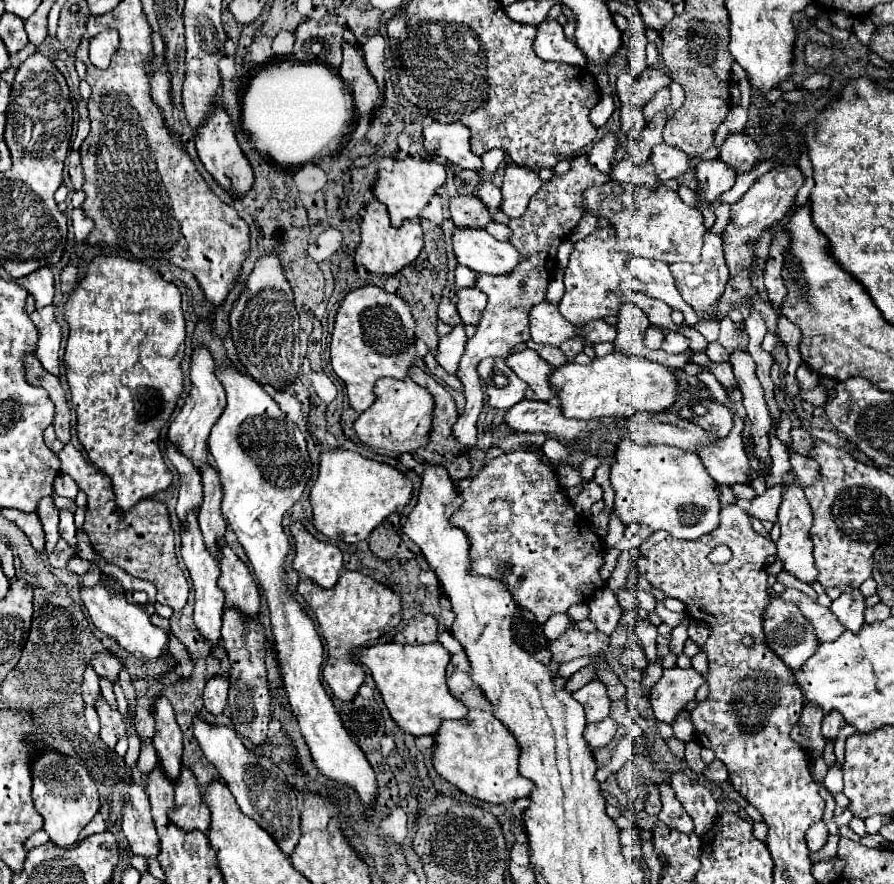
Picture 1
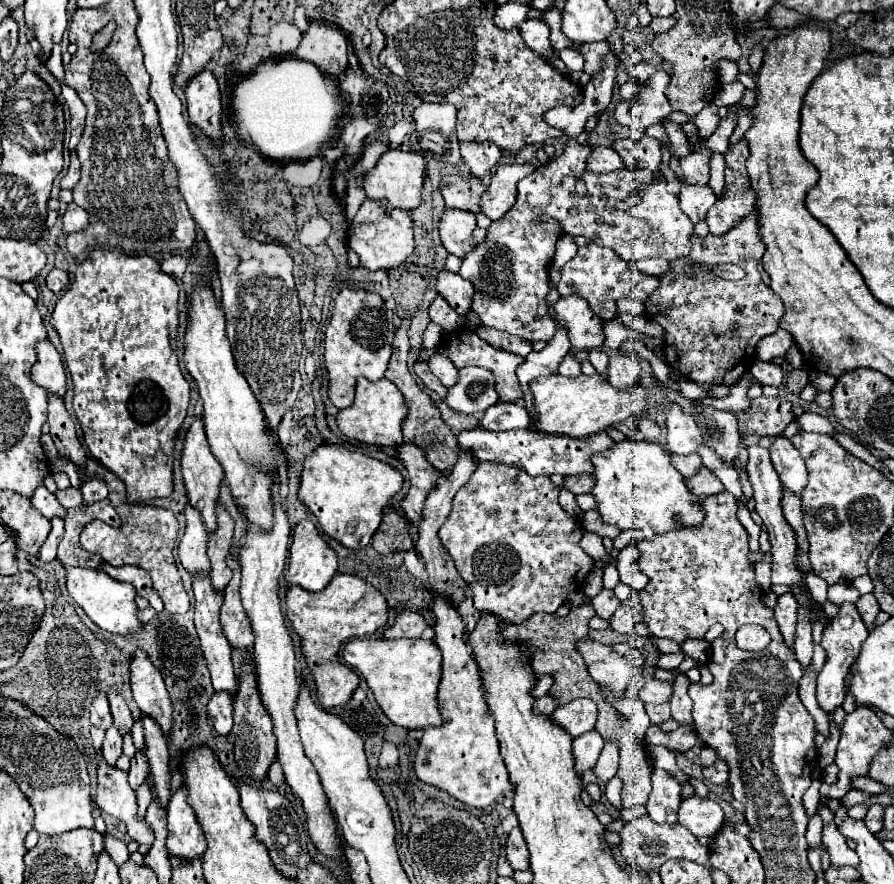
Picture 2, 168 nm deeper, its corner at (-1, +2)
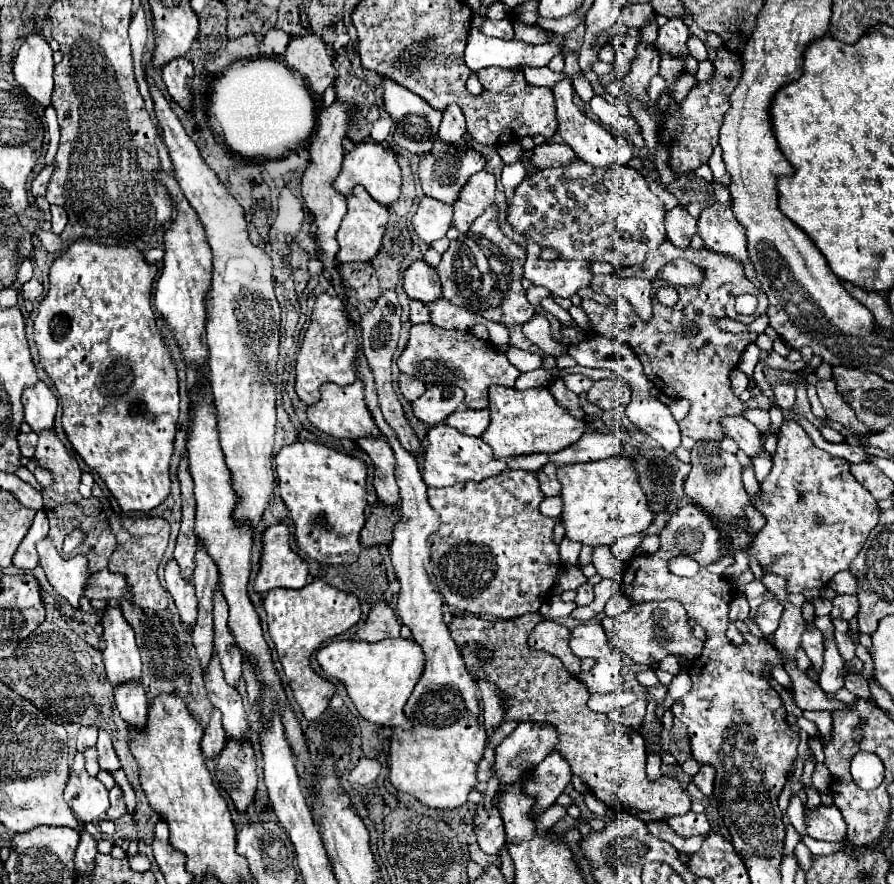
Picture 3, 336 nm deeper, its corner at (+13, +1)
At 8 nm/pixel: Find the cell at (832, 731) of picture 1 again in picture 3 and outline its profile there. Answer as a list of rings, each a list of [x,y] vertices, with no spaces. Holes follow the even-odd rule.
[[[831,618],[831,624],[833,624],[833,638],[835,638],[835,644],[837,644],[837,650],[844,660],[852,660],[855,657],[855,646],[851,642],[849,622],[845,622],[841,618]]]

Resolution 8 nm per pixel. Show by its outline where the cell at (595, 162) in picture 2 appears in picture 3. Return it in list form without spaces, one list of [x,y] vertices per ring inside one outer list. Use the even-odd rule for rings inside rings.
[[[545,142],[533,148],[533,156],[529,164],[535,168],[561,168],[561,166],[569,166],[573,160],[577,160],[577,154],[567,144]]]

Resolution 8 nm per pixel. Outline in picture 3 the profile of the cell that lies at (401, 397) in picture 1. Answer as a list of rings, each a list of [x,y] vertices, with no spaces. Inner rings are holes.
[[[355,380],[351,386],[337,386],[337,384],[325,384],[321,388],[321,400],[307,410],[309,422],[319,428],[321,432],[333,436],[333,438],[349,438],[349,440],[361,440],[367,436],[379,438],[381,430],[377,428],[373,416],[369,414],[369,408],[365,404],[365,384],[363,380]]]

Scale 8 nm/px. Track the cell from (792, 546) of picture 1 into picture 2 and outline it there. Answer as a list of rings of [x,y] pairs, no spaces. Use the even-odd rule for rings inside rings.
[[[783,435],[775,437],[769,451],[771,451],[771,461],[775,465],[775,471],[781,477],[783,487],[801,495],[803,487],[807,485],[807,469],[799,451]]]

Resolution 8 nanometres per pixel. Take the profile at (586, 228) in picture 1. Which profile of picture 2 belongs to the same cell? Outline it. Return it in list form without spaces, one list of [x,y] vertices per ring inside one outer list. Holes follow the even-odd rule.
[[[563,235],[563,237],[557,241],[557,253],[555,253],[555,257],[553,257],[551,269],[561,271],[563,265],[565,265],[571,257],[575,257],[575,253],[577,253],[577,245],[573,243],[573,237],[571,237],[571,235]]]

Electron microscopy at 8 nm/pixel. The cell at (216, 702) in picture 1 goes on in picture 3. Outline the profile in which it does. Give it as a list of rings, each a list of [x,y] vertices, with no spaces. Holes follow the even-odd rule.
[[[213,708],[211,718],[209,718],[209,726],[205,728],[205,736],[201,740],[203,754],[207,758],[213,758],[217,752],[221,752],[221,748],[225,746],[225,740],[227,740],[227,734],[221,726],[221,712],[217,708]]]

